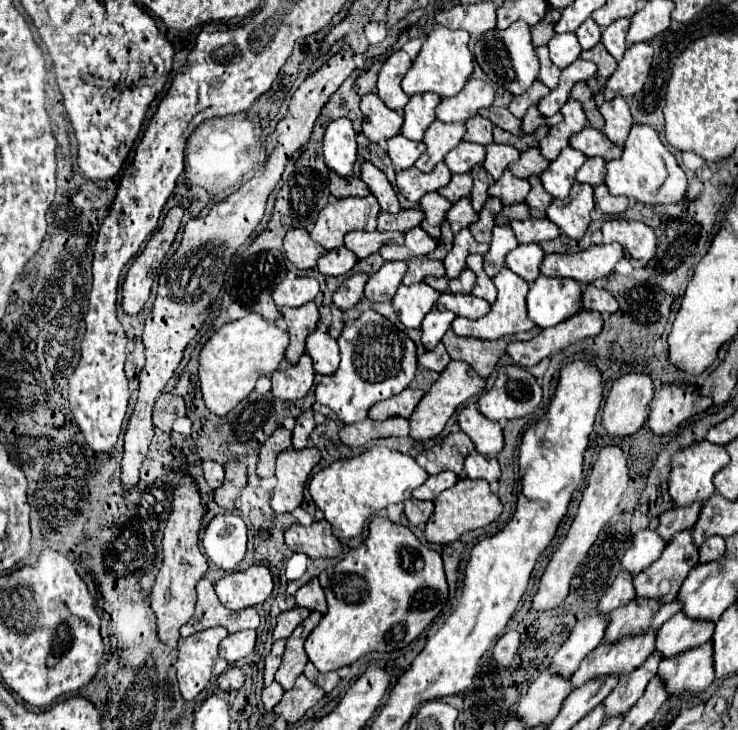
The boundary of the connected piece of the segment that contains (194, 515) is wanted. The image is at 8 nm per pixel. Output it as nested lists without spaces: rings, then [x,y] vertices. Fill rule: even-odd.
[[[184,477],[182,485],[174,491],[174,501],[172,501],[172,513],[168,517],[166,529],[164,529],[164,539],[162,539],[162,567],[158,569],[154,587],[152,587],[152,611],[156,613],[158,619],[158,639],[176,649],[176,643],[180,639],[178,629],[192,617],[194,605],[196,605],[196,583],[204,577],[208,563],[206,557],[200,553],[198,547],[198,533],[202,525],[202,515],[204,507],[200,503],[200,493],[196,489],[196,483],[192,477]]]

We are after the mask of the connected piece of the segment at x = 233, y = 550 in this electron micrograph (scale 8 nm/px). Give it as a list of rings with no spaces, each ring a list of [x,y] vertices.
[[[220,513],[208,523],[202,543],[220,569],[232,571],[246,555],[246,523],[240,515]]]

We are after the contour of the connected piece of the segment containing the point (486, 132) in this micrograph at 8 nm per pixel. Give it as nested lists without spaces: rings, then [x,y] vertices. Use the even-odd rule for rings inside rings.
[[[478,115],[478,117],[472,117],[470,121],[466,121],[464,125],[466,125],[464,141],[472,141],[472,143],[480,143],[480,145],[490,145],[492,143],[494,125],[488,119]]]

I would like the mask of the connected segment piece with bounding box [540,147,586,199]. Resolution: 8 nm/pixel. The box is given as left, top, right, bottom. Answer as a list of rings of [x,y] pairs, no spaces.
[[[572,147],[562,149],[562,153],[556,157],[556,161],[552,161],[548,165],[546,173],[540,175],[544,189],[556,199],[566,199],[572,183],[576,181],[574,175],[584,161],[586,161],[584,153],[578,153]]]

